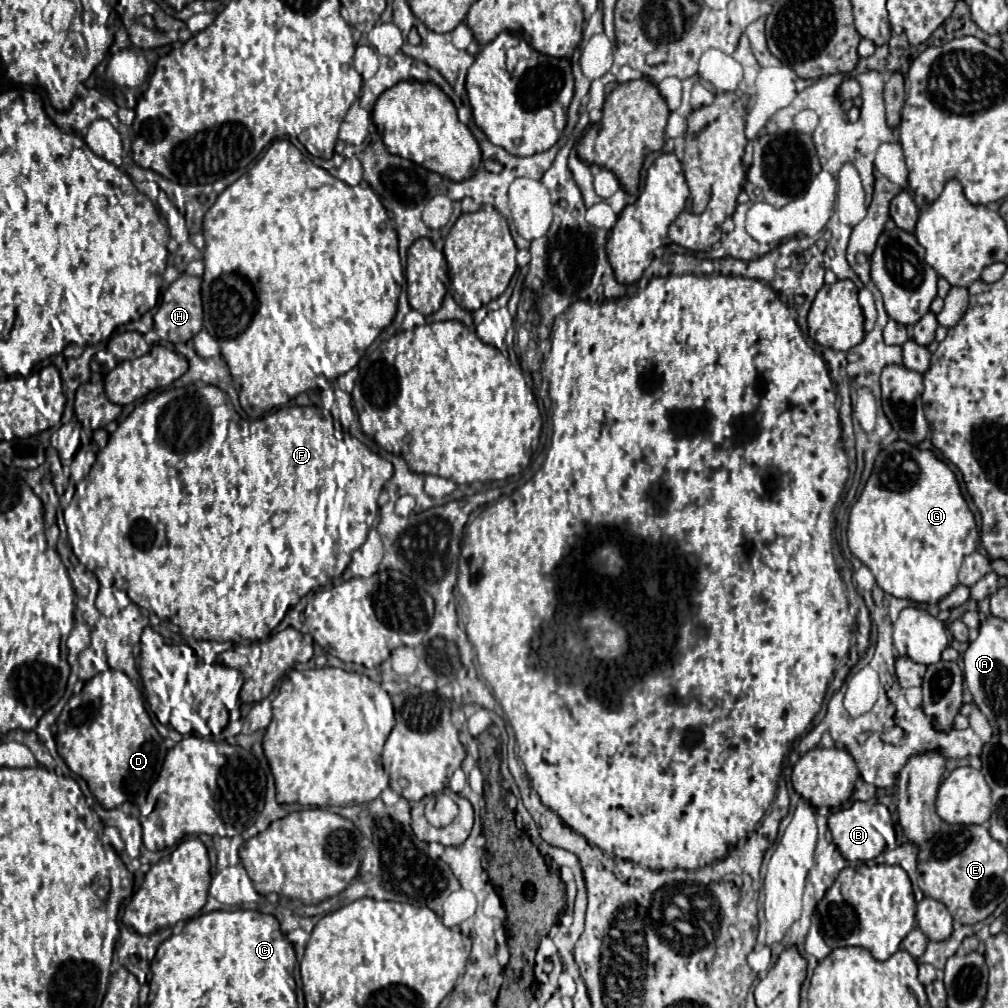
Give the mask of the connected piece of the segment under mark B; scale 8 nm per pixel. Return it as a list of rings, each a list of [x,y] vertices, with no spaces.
[[[876,799],[867,802],[856,801],[846,809],[834,811],[828,817],[828,829],[832,833],[834,845],[840,849],[846,861],[870,861],[870,859],[876,859],[884,849],[893,849],[897,846],[891,814],[888,808]]]

